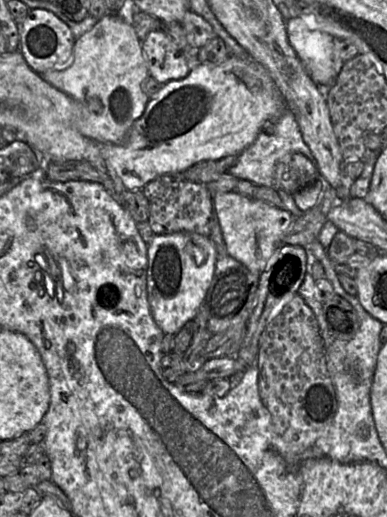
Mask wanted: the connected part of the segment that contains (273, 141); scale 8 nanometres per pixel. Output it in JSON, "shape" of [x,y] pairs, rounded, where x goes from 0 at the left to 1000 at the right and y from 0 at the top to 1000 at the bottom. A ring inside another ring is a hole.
{"shape":[[[739,209],[711,232],[711,255],[695,261],[677,251],[659,273],[615,302],[612,311],[584,333],[615,346],[646,350],[664,360],[708,362],[708,333],[716,315],[734,302],[755,296],[775,296],[814,315],[798,284],[786,275],[757,217]]]}

